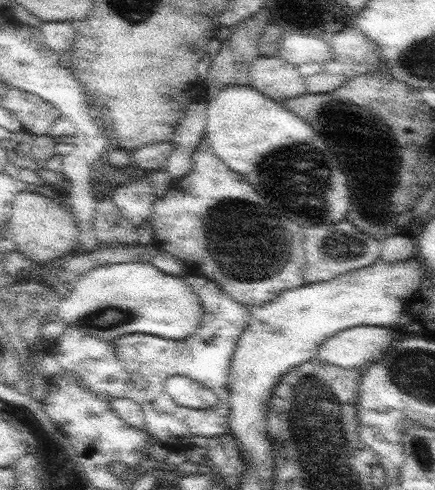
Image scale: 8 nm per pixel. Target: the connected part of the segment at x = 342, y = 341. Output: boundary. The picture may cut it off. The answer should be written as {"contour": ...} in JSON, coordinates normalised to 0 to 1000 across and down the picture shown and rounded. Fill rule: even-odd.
{"contour":[[[828,665],[795,669],[745,694],[726,714],[726,735],[745,735],[791,755],[837,755],[855,739],[869,739],[892,710],[915,694],[915,669]]]}

